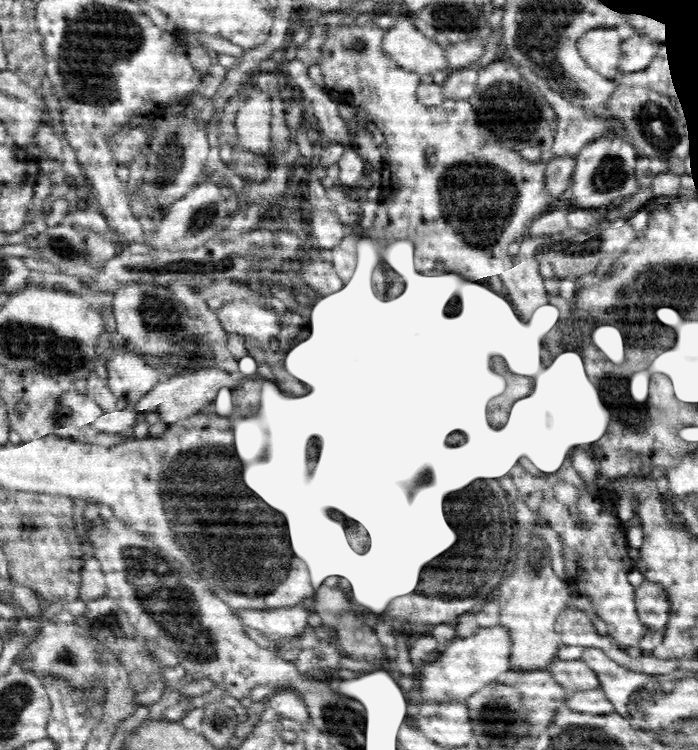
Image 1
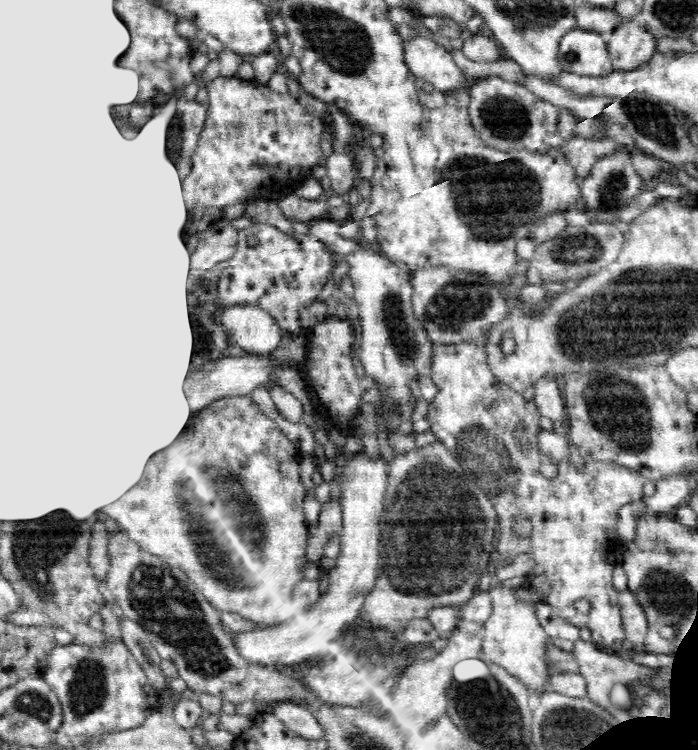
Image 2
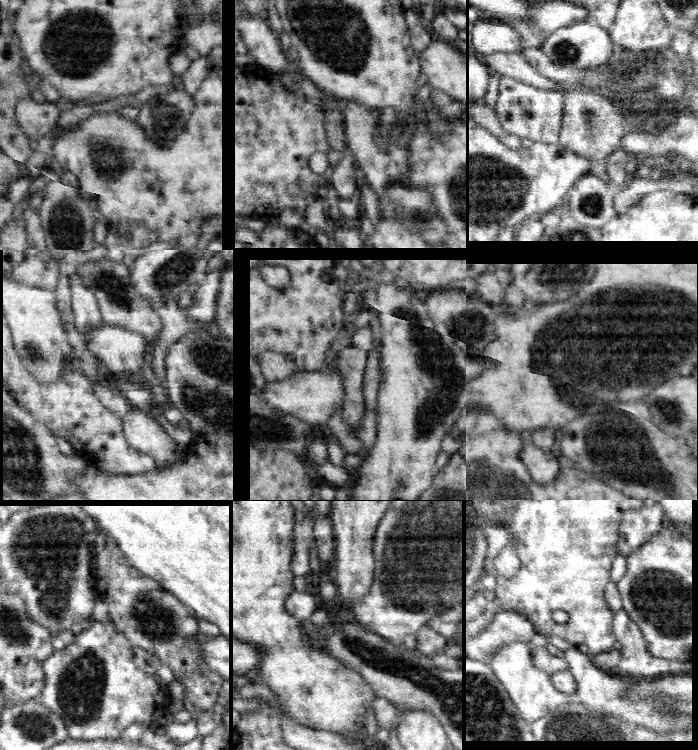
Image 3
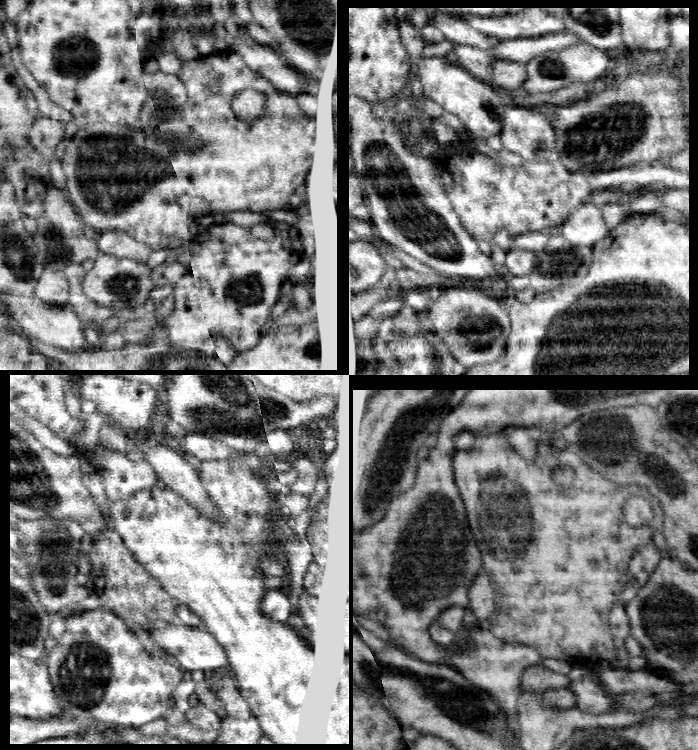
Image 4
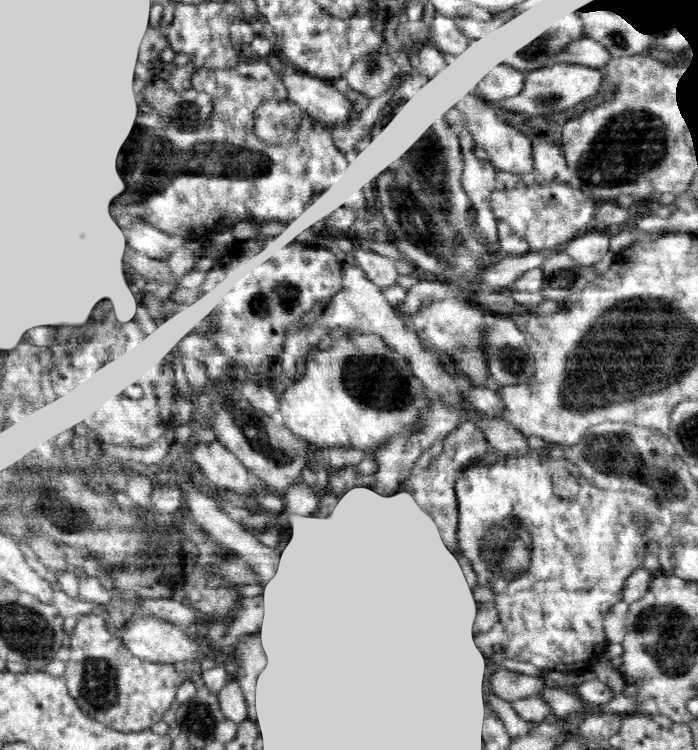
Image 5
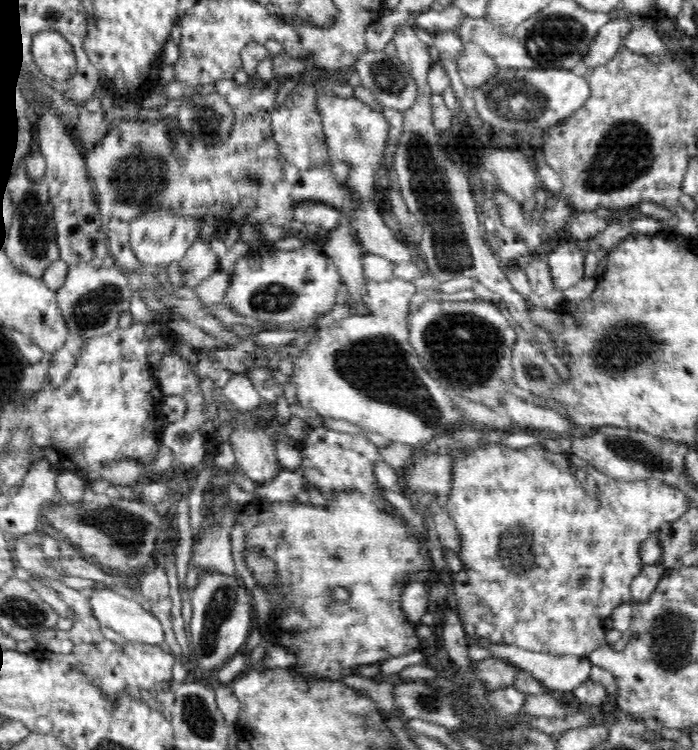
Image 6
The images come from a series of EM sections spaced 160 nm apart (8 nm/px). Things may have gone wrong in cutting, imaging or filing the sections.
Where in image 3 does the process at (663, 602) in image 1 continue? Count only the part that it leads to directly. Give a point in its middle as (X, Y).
(637, 663)

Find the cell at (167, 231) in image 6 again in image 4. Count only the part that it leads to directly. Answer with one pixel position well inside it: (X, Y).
(115, 244)

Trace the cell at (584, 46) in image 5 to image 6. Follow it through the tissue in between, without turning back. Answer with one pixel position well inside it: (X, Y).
(604, 49)

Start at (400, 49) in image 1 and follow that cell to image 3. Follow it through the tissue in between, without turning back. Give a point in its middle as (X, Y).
(457, 74)

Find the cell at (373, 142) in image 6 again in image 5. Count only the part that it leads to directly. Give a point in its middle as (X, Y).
(322, 101)

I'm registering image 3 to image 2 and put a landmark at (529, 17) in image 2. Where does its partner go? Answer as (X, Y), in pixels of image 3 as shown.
(535, 4)

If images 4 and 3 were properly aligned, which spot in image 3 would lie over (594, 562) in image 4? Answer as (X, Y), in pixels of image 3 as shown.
(586, 551)

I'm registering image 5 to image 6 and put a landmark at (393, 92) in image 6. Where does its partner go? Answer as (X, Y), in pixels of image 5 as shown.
(381, 80)

